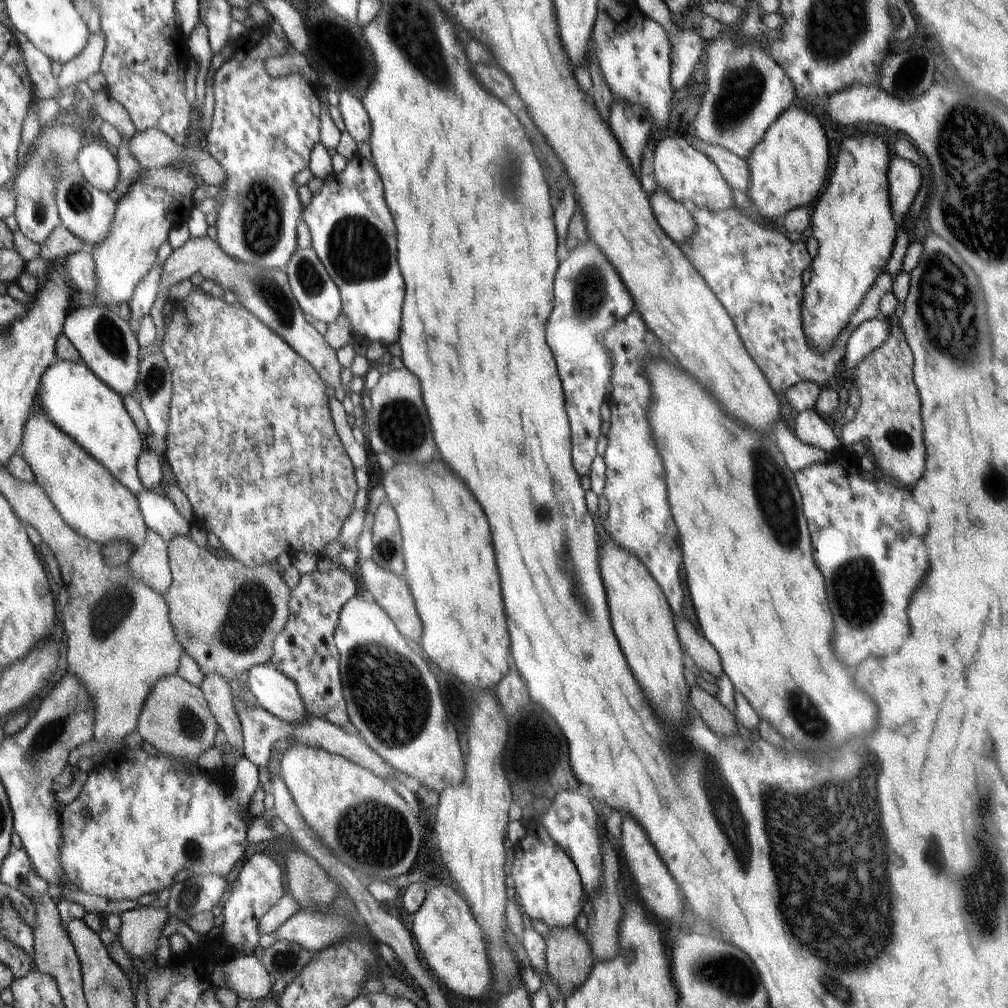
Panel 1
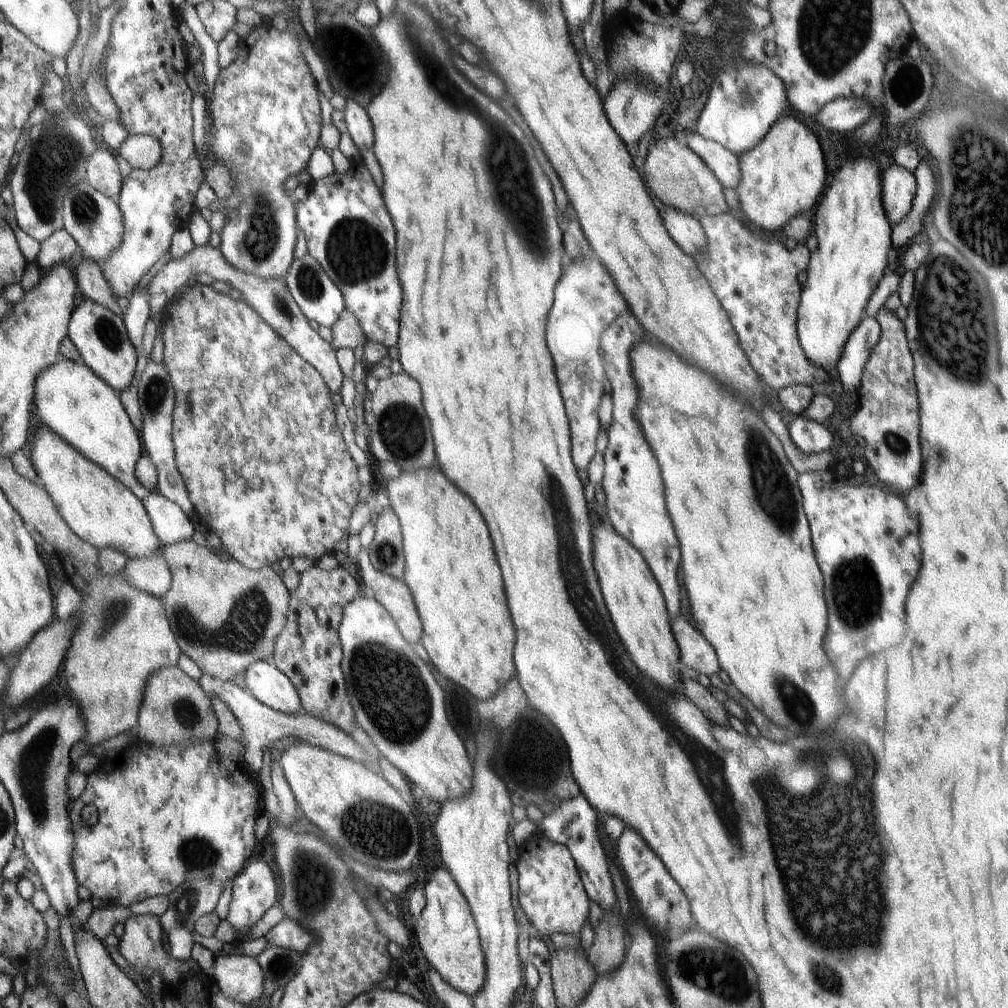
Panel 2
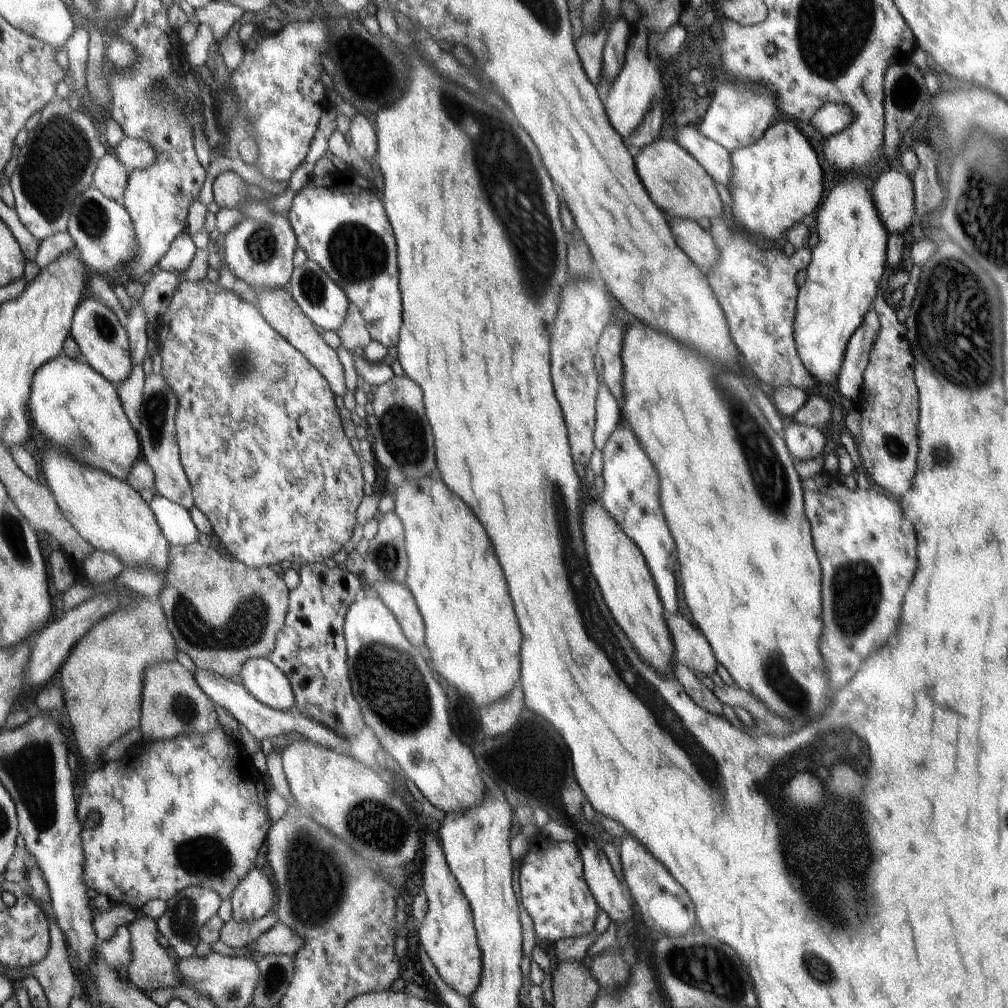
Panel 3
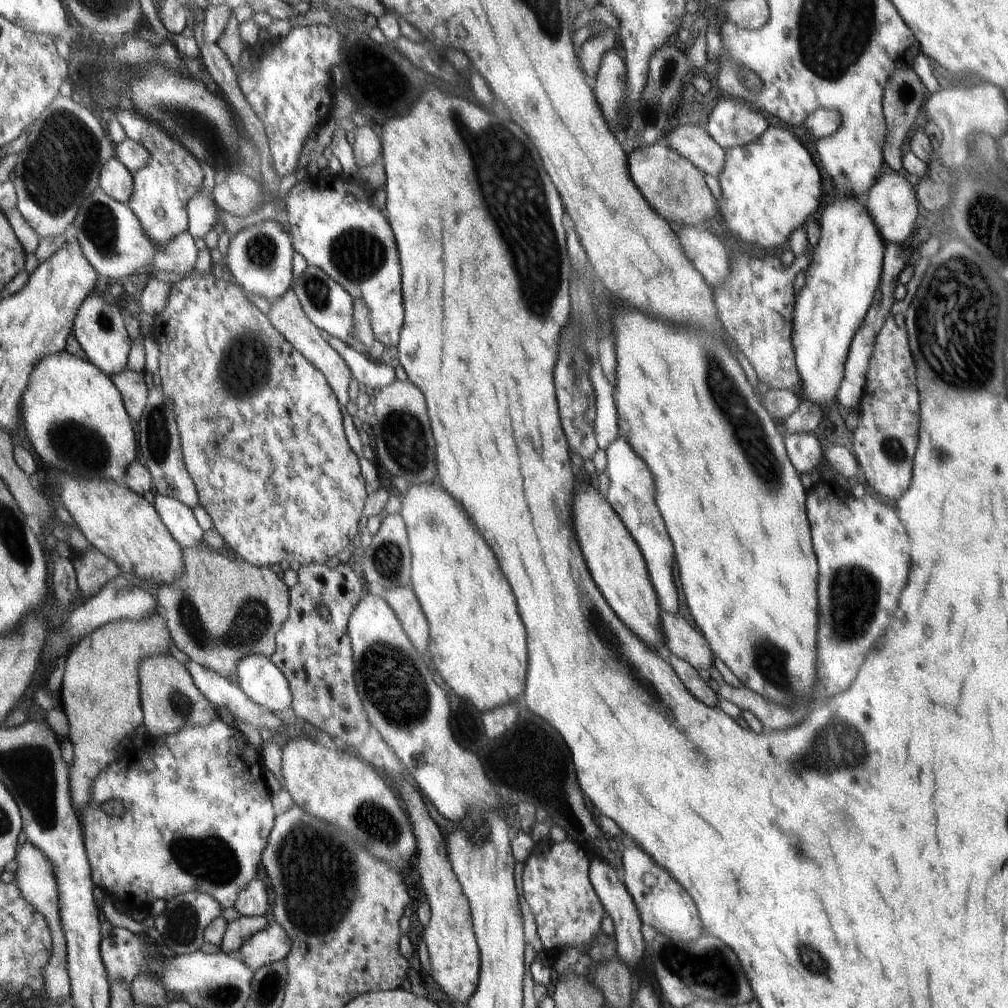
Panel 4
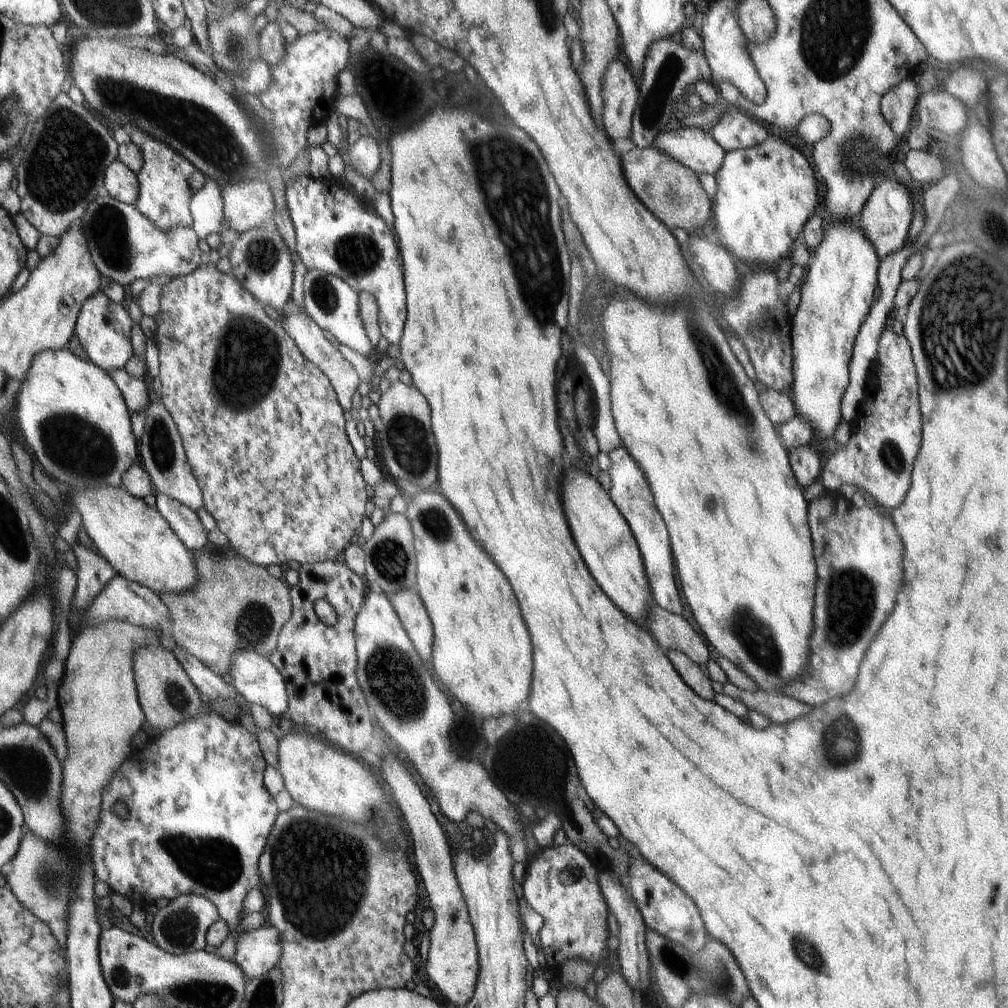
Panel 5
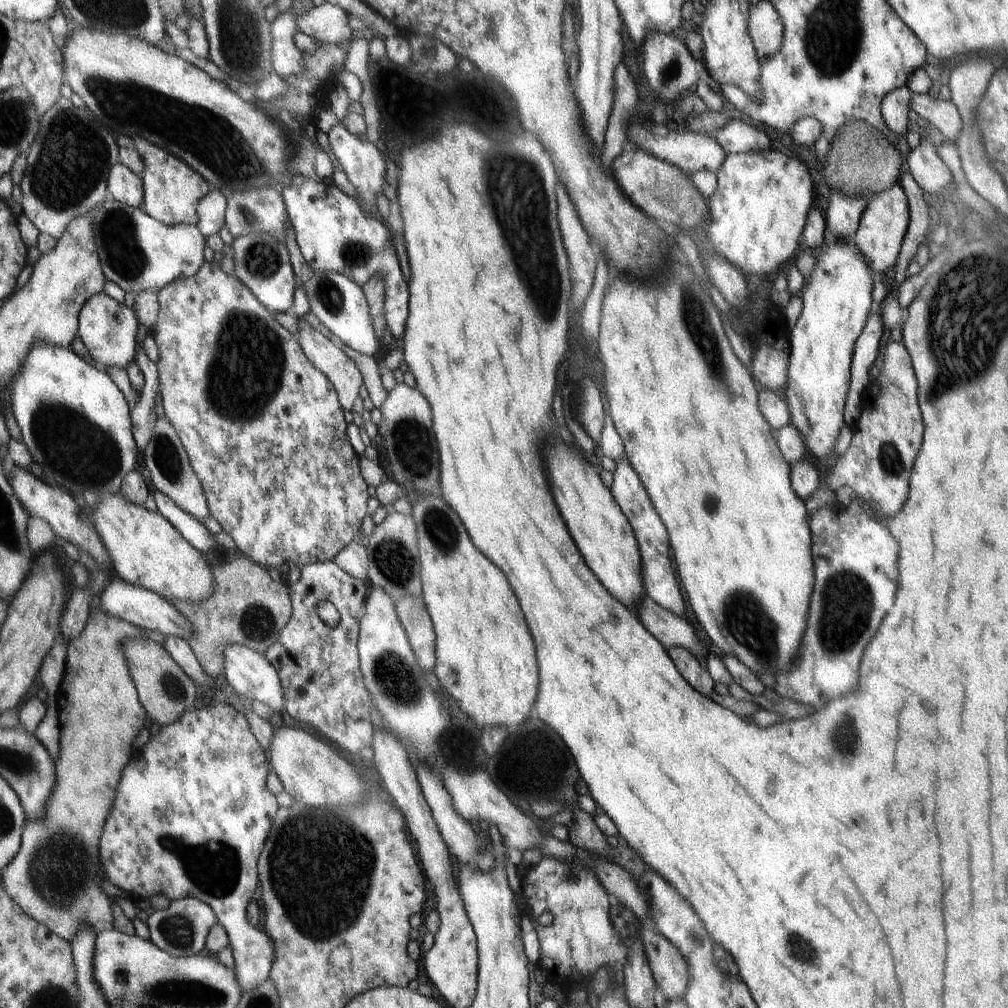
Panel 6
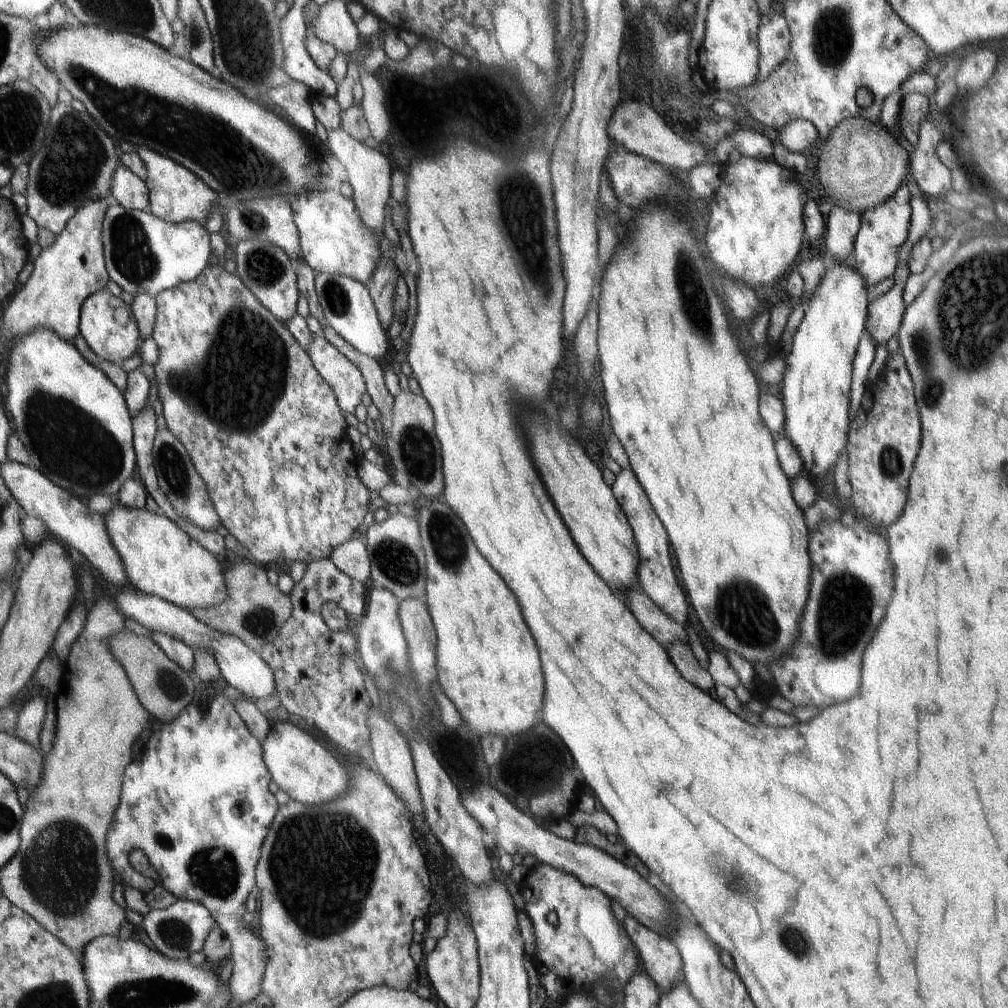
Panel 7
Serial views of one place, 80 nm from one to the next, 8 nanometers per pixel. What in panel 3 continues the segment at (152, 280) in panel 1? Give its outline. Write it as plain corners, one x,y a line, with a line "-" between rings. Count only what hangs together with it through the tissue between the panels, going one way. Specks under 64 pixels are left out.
136,301
127,313
128,321
126,322
128,323
125,330
129,339
130,357
133,365
142,365
147,352
146,325
148,318
146,317
144,306
139,301

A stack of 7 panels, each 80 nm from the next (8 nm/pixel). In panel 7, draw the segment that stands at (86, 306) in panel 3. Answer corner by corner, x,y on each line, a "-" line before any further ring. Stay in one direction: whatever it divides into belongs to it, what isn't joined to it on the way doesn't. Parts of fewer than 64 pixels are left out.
108,290
98,291
84,302
79,332
88,348
106,362
122,364
137,351
140,332
131,306
127,306
120,297
113,296

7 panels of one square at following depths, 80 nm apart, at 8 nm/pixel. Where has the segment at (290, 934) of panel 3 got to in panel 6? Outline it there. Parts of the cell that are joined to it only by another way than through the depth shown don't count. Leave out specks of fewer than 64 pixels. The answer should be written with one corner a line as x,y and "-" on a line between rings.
222,700
217,706
190,708
173,724
164,725
160,732
156,732
152,736
144,736
141,739
135,753
132,755
132,759
123,769
122,780
120,780
120,786
118,786
118,792
116,792
116,800
112,804
112,810
110,810
108,820
106,820
104,834
102,834
99,843
99,857
102,858
101,866
103,867
104,878
126,890
132,900
139,902
144,900
143,898
149,900
155,894
164,894
171,901
192,897
205,902
212,908
217,923
226,929
235,963
232,970
242,992
255,990
262,982
268,980
275,958
273,942
269,935
266,935
263,930
258,930
255,926
250,925
246,916
246,906
253,901
253,896
258,888
257,861
261,856
264,844
270,835
270,830
272,830
272,823
280,808
277,804
277,797
271,794
266,787
269,769
267,754
252,735
243,714
239,713
232,706
232,703

